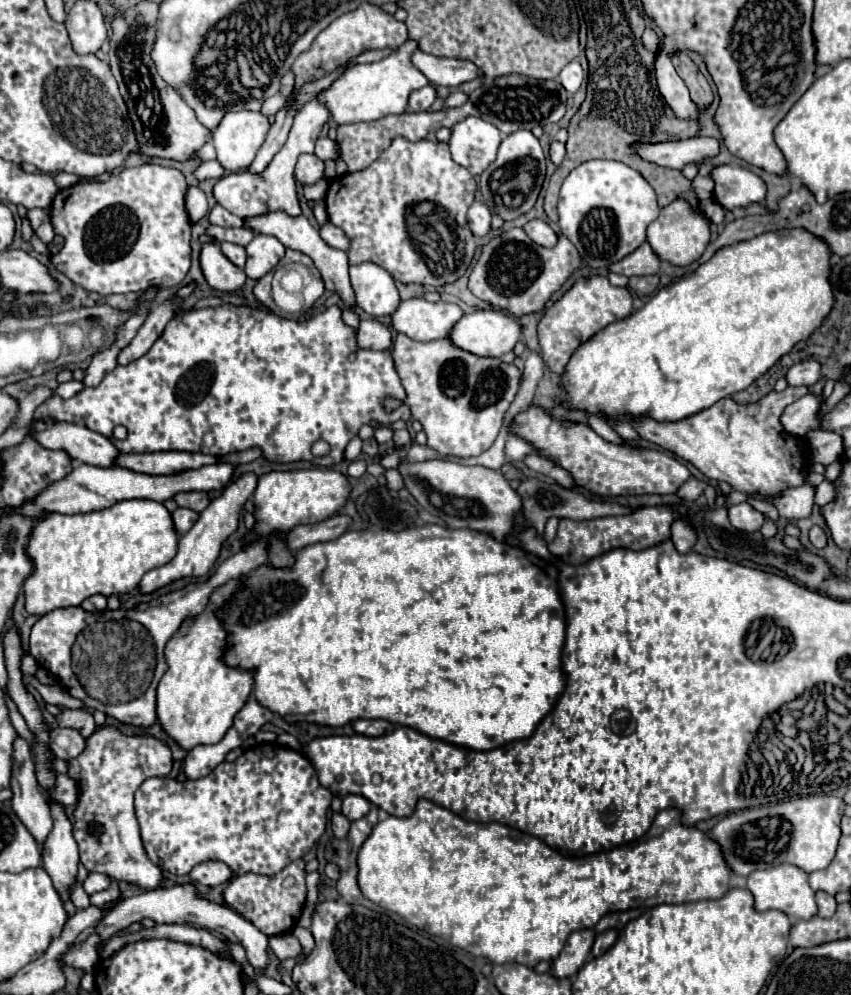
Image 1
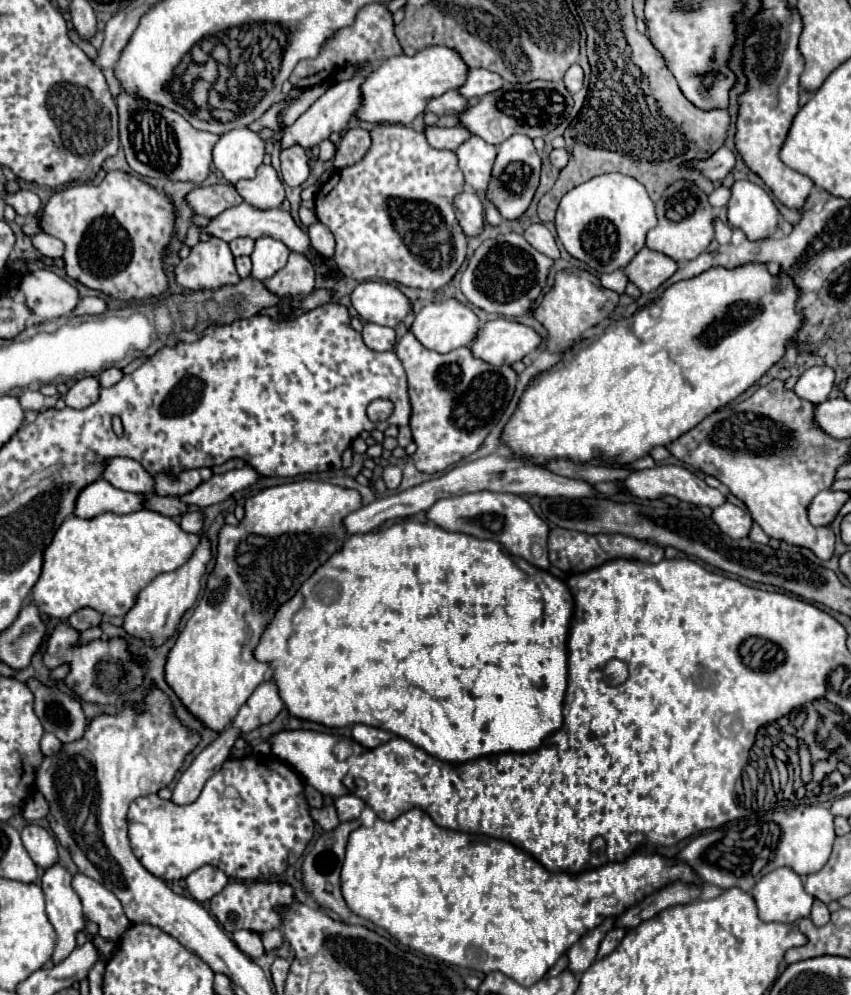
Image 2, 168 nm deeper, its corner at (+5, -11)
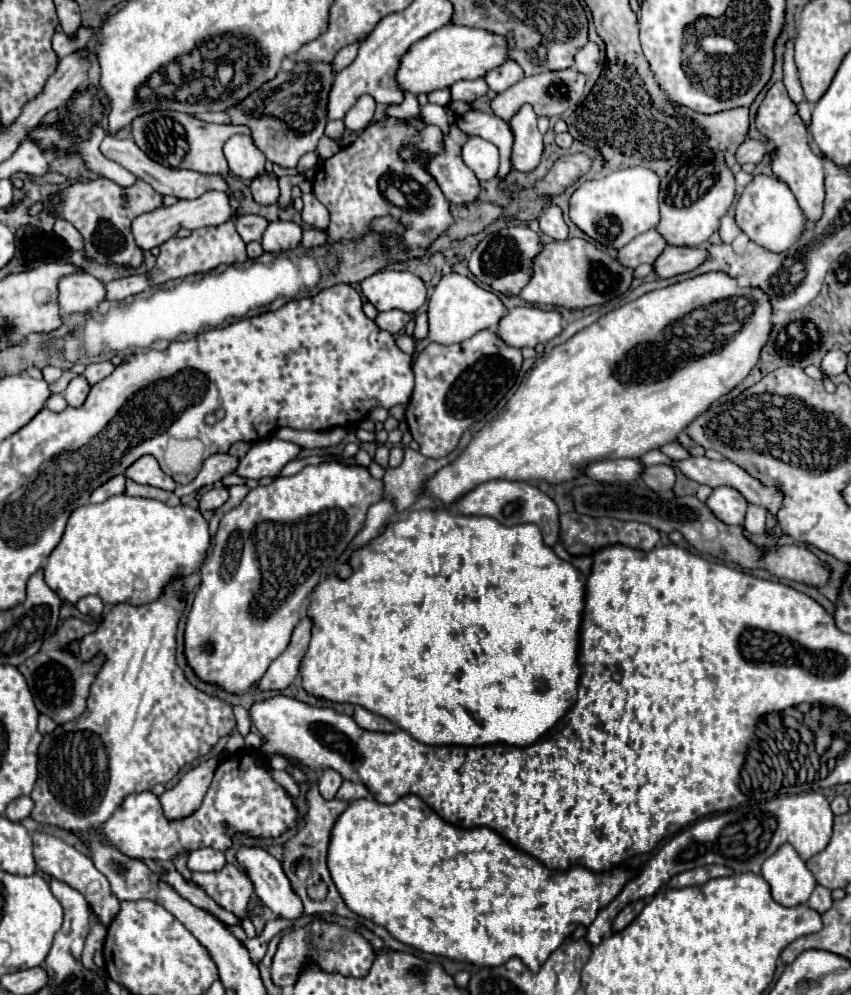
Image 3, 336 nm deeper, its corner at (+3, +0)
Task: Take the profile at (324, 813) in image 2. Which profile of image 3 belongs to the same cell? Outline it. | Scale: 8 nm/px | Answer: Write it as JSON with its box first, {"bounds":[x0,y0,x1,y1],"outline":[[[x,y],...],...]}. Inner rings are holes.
{"bounds":[318,770,342,800],"outline":[[[322,770],[320,772],[322,778],[320,778],[320,784],[318,784],[318,790],[322,794],[324,800],[334,800],[340,784],[342,784],[342,776],[334,770]]]}

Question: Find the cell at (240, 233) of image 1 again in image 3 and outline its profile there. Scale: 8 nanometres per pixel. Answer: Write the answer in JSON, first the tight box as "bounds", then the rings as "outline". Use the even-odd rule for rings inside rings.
{"bounds":[236,214,268,242],"outline":[[[252,214],[240,216],[238,222],[236,222],[236,230],[238,230],[238,234],[240,234],[240,238],[242,238],[244,242],[252,242],[252,240],[260,242],[266,226],[268,226],[268,220],[266,220],[266,218],[262,218],[262,216],[252,216]]]}

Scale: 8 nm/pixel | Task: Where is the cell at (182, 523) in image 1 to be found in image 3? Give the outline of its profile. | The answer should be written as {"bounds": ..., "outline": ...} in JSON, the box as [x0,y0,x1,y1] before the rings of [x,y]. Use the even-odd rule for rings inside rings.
{"bounds":[198,486,228,512],"outline":[[[222,486],[222,488],[212,488],[208,492],[202,494],[200,502],[198,502],[198,510],[200,512],[206,512],[206,510],[216,510],[220,508],[224,502],[228,500],[228,490]]]}

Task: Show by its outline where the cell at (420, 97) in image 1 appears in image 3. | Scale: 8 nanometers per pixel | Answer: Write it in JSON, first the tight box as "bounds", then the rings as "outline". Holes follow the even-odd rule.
{"bounds":[450,78,488,102],"outline":[[[484,78],[476,80],[458,80],[456,84],[450,86],[450,96],[452,100],[462,100],[462,102],[474,102],[476,98],[484,96],[488,92],[488,86]]]}

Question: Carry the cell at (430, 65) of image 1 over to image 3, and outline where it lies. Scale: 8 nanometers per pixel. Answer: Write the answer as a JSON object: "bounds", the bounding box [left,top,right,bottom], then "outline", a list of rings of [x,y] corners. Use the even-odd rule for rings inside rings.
{"bounds":[484,60,524,92],"outline":[[[508,60],[508,62],[500,64],[498,68],[492,68],[492,70],[484,76],[484,80],[486,80],[486,84],[490,86],[490,90],[494,90],[494,92],[504,92],[510,84],[518,82],[522,76],[524,76],[522,68],[518,68],[518,64],[514,64],[512,60]]]}

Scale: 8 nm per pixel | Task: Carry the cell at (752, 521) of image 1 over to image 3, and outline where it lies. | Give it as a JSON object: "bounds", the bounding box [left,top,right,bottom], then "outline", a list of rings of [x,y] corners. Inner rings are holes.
{"bounds":[706,488,748,526],"outline":[[[714,488],[710,498],[706,500],[706,504],[714,512],[714,516],[718,516],[718,520],[722,520],[724,524],[730,524],[730,526],[742,526],[744,524],[748,502],[738,490]]]}

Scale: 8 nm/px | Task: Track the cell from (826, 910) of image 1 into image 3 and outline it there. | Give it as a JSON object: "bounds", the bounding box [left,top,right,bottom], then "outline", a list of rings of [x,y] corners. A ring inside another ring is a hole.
{"bounds":[808,886,832,914],"outline":[[[816,886],[810,900],[808,900],[808,906],[814,908],[818,914],[824,914],[826,910],[830,910],[832,906],[832,896],[830,896],[830,890],[824,888],[824,886]]]}

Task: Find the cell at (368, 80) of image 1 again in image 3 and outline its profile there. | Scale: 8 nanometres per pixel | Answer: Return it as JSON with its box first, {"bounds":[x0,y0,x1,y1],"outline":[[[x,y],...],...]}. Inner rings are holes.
{"bounds":[396,24,506,96],"outline":[[[448,24],[440,30],[434,30],[432,34],[424,36],[422,40],[414,42],[408,52],[400,58],[400,66],[396,72],[396,84],[400,92],[410,92],[414,96],[418,94],[430,94],[434,90],[450,88],[450,84],[458,80],[474,80],[484,76],[490,68],[496,68],[498,64],[506,62],[506,40],[502,36],[482,32],[478,28],[466,28]]]}

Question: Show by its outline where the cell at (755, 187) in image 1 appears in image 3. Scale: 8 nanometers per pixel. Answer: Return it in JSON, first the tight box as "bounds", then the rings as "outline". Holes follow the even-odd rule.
{"bounds":[736,174,806,252],"outline":[[[756,174],[736,204],[736,222],[756,244],[770,252],[784,252],[804,230],[806,218],[802,216],[802,210],[786,184],[782,184],[776,176]]]}

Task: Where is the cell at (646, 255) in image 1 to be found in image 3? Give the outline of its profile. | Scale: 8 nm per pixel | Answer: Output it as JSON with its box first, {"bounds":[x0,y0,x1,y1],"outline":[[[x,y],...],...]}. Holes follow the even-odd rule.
{"bounds":[652,246,708,278],"outline":[[[666,246],[652,266],[660,278],[672,278],[676,274],[692,272],[696,266],[700,266],[706,260],[706,256],[708,256],[706,250],[700,248]]]}

